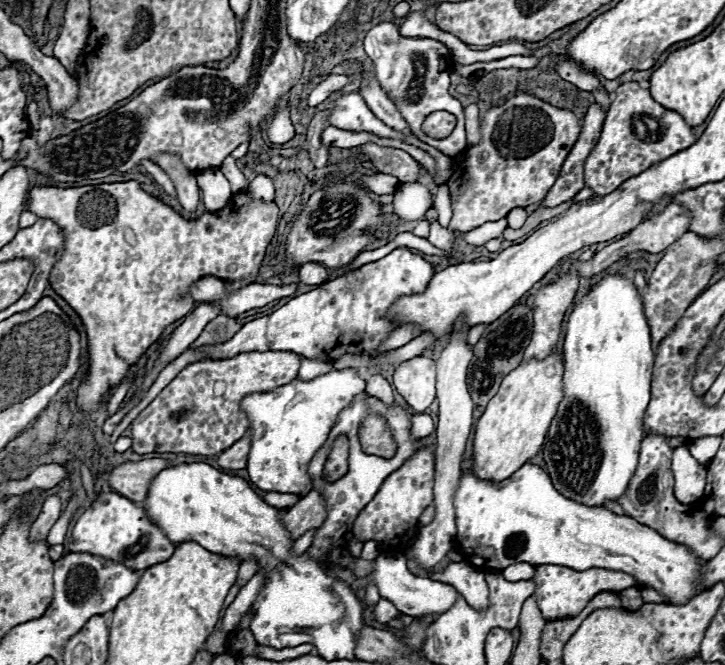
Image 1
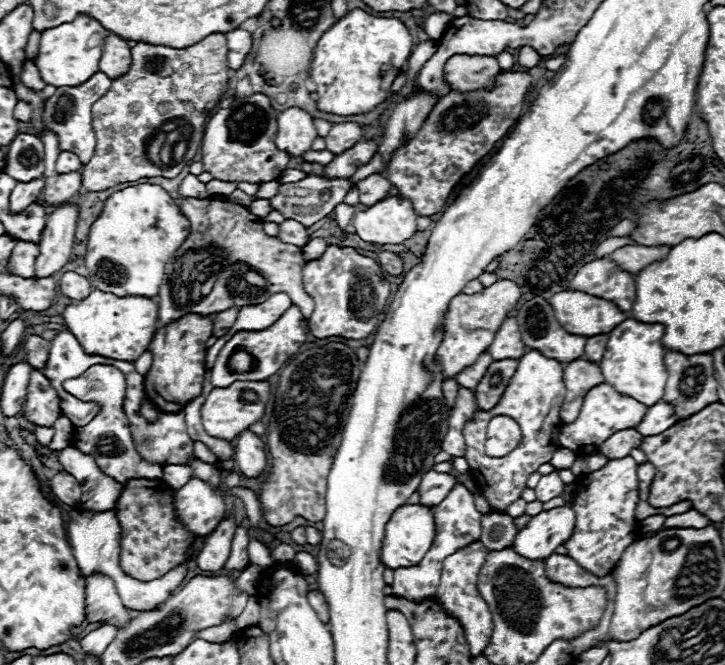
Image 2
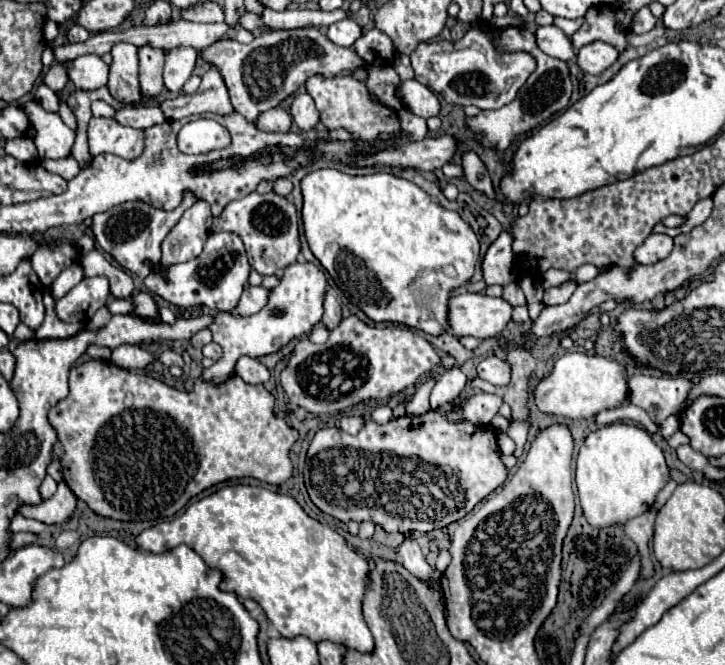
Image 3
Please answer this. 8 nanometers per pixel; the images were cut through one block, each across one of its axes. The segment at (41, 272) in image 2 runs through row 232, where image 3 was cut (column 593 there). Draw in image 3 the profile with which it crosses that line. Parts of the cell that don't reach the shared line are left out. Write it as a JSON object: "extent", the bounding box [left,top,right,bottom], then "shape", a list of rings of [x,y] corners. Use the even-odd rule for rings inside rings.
{"extent":[576,40,618,74],"shape":[[[596,40],[588,46],[582,46],[576,54],[578,66],[588,74],[600,74],[602,70],[610,68],[616,62],[616,58],[618,58],[618,52],[600,40]]]}

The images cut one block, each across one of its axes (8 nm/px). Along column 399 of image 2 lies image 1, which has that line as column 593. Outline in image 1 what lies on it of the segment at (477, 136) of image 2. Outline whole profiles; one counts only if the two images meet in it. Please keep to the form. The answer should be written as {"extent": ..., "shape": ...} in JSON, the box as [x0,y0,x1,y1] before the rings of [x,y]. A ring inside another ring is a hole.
{"extent":[584,82,696,196],"shape":[[[636,82],[618,86],[616,98],[604,120],[604,128],[598,144],[590,152],[584,166],[586,186],[594,190],[596,196],[606,196],[614,192],[624,180],[638,176],[648,170],[654,162],[660,162],[696,142],[694,128],[684,122],[678,112],[672,112],[652,100],[650,92],[640,88]]]}

